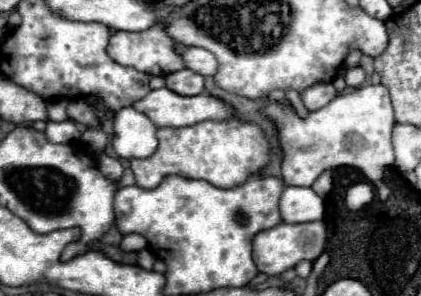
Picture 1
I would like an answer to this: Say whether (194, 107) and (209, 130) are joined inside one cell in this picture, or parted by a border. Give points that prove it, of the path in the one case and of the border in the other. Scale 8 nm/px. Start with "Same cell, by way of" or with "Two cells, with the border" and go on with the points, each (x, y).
Two cells, with the border (158, 128), (186, 127), (189, 125), (195, 125), (195, 123), (200, 123), (201, 121), (206, 120), (227, 120), (237, 115)

